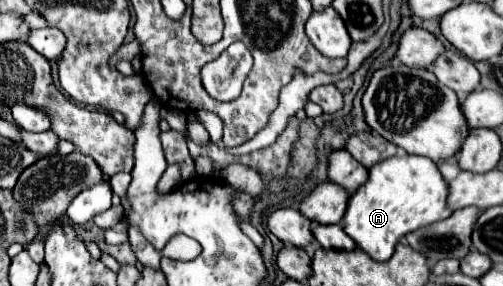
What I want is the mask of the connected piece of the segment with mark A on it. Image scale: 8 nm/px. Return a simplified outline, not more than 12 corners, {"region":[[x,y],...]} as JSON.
{"region":[[393,156],[349,198],[345,232],[387,262],[405,234],[451,216],[423,156]]}

